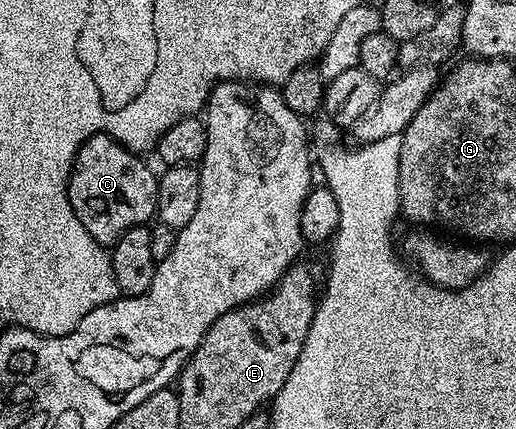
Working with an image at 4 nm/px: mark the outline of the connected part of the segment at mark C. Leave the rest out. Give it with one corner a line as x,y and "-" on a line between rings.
105,133
93,135
77,151
71,177
67,180
69,203
77,219
81,219
81,227
85,227
85,231
89,231
89,235
93,235
93,239
97,239
104,247
114,245
117,238
129,231
129,227
148,224
156,216
157,173
143,161
146,160
140,154
131,152
120,141
114,141

